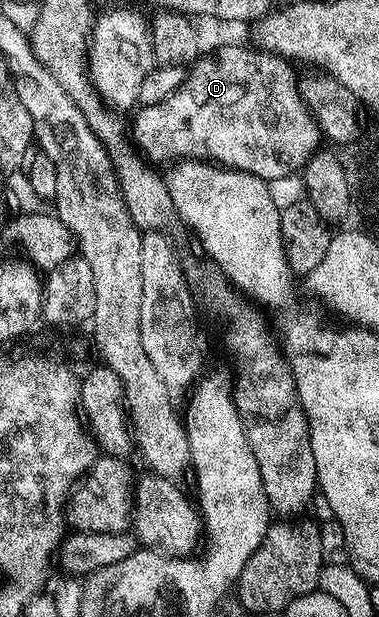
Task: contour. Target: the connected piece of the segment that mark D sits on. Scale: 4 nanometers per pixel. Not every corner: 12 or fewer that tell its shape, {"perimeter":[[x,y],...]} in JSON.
{"perimeter":[[224,46],[140,106],[145,159],[275,184],[321,149],[289,59]]}

